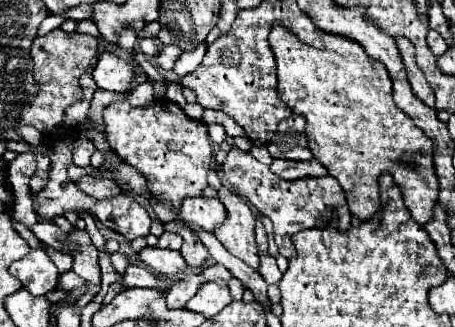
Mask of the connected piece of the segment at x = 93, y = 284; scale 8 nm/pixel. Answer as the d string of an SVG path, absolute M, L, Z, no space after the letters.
M74 229L68 233L68 237L78 243L79 249L76 249L76 255L74 255L74 271L76 274L82 277L85 281L90 281L90 287L84 294L84 297L80 297L76 303L74 303L74 309L82 309L86 303L90 303L90 299L96 295L101 288L100 283L100 267L98 264L98 251L88 235L86 229Z

